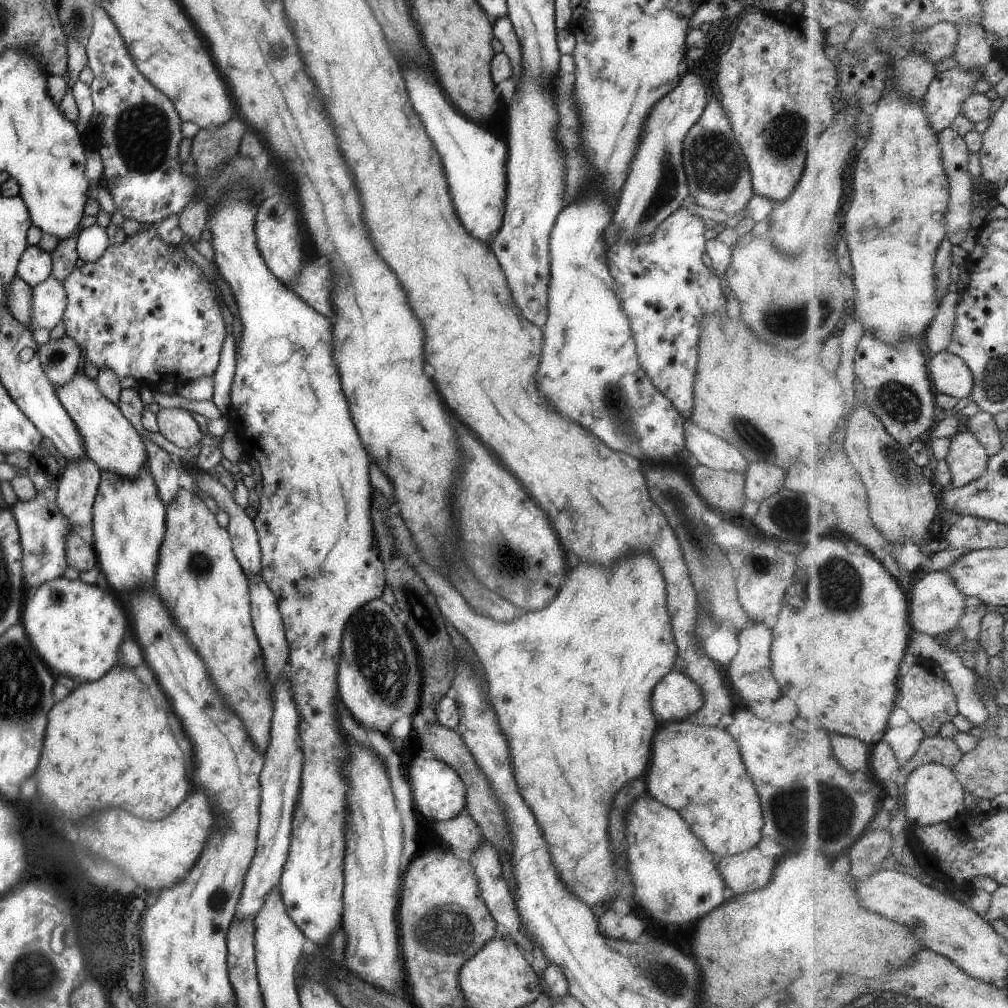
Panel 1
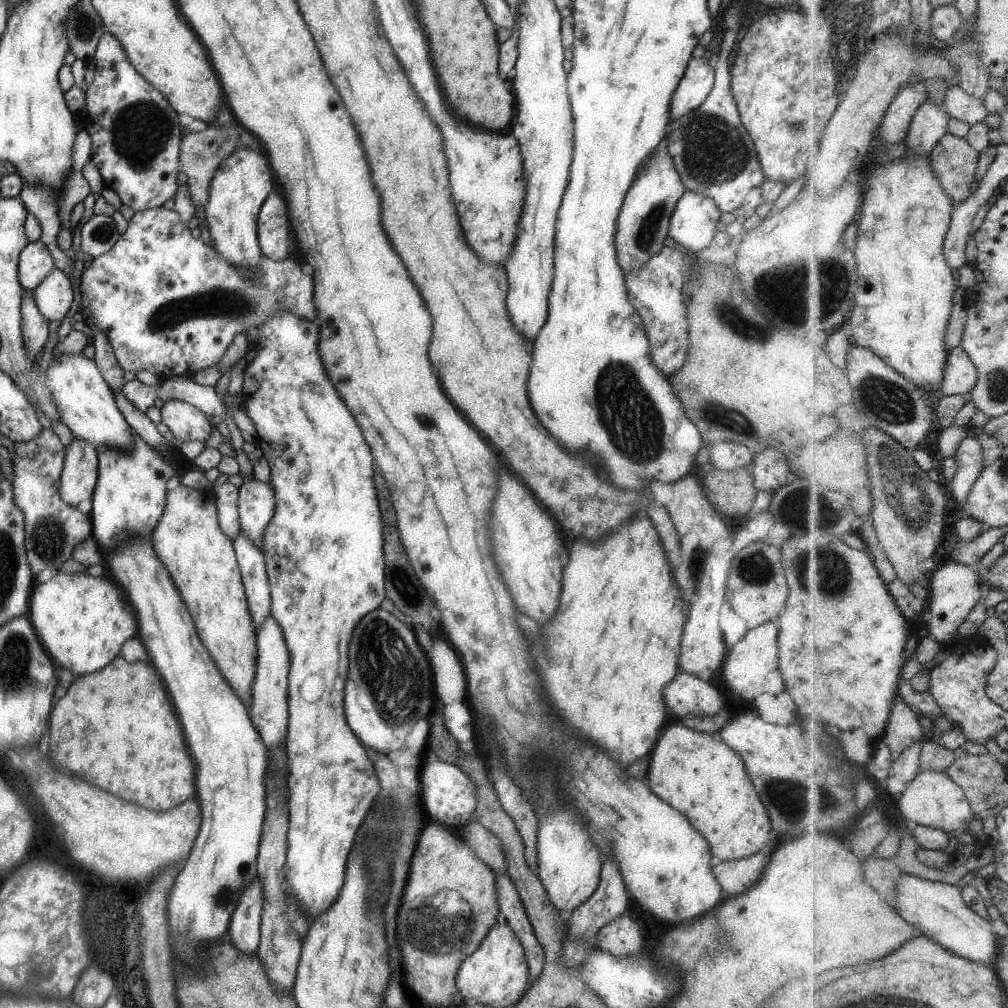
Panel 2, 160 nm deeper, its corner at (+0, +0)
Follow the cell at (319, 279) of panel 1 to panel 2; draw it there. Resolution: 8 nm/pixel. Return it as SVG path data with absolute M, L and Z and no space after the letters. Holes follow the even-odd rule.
M163 206L134 212L117 242L83 269L79 291L79 313L86 323L103 332L121 369L133 373L145 370L161 380L177 376L191 379L197 371L217 365L239 332L263 324L275 312L291 312L299 318L315 320L315 308L311 304L313 280L301 274L293 260L287 257L275 262L263 256L259 260L259 274L253 280L243 278L219 258L211 245L205 246L200 238L192 238L175 210Z

